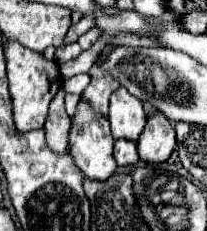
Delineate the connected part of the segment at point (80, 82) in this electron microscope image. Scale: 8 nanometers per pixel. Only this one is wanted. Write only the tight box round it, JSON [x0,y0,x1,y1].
[63,73,89,95]

